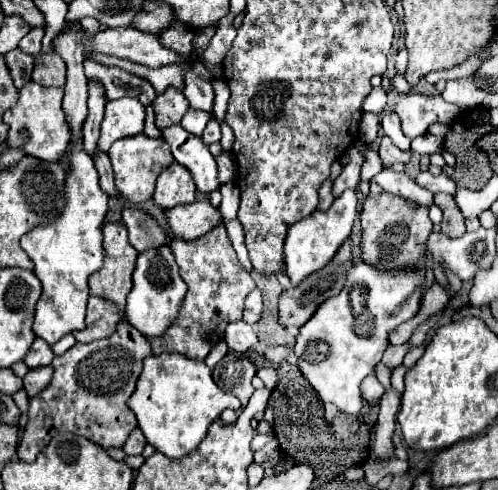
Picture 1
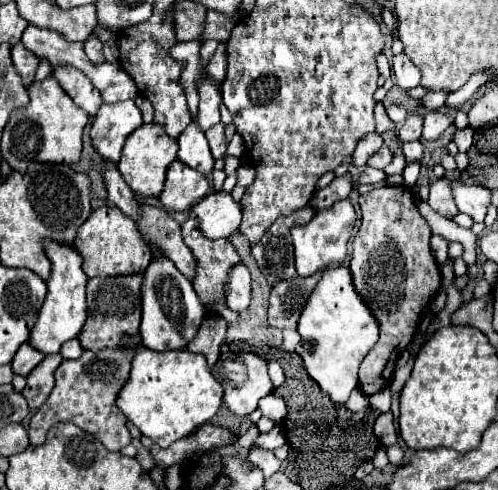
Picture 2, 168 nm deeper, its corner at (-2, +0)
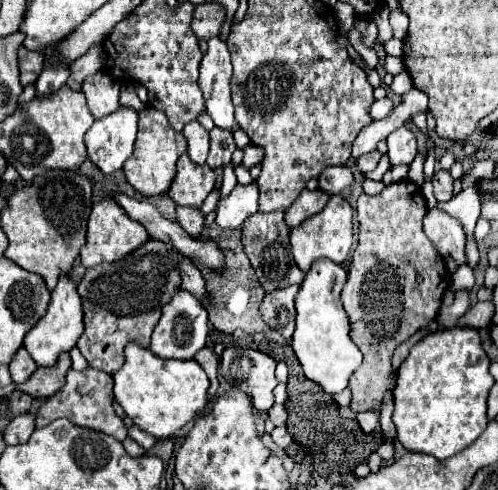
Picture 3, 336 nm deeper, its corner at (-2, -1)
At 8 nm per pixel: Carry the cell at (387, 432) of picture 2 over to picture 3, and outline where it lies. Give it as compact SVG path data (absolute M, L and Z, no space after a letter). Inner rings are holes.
M374 411L358 413L356 419L358 419L358 423L360 423L360 427L362 427L364 433L372 433L376 429L376 425L378 425L378 413L374 413Z

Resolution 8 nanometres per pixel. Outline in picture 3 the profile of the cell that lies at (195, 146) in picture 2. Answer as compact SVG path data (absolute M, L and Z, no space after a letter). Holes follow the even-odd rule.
M190 121L184 125L182 133L188 139L188 155L194 163L206 163L206 155L208 155L208 131L198 123L198 121Z

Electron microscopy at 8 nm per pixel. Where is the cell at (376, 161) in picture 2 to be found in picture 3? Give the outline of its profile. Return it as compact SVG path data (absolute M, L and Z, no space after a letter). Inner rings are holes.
M370 151L370 153L366 153L366 155L362 155L362 157L356 159L356 167L358 167L362 173L372 171L372 169L378 165L380 157L382 157L382 155L380 155L378 151Z

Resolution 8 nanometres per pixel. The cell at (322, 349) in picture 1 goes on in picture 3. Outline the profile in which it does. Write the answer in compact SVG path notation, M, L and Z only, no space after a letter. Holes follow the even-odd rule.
M318 259L312 263L310 271L296 293L296 329L292 337L292 349L302 363L304 375L314 383L322 385L326 393L336 395L348 387L350 375L362 363L362 353L348 335L346 311L342 311L340 291L346 283L346 271L342 265L330 259Z

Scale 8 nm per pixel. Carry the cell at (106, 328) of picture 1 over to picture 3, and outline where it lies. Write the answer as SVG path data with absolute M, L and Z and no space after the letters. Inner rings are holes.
M148 239L120 261L100 263L86 269L82 281L78 283L86 329L76 347L86 357L90 367L114 373L124 363L124 347L130 341L140 347L148 347L150 335L162 315L162 307L182 285L178 269L180 259L182 253L178 253L174 245Z

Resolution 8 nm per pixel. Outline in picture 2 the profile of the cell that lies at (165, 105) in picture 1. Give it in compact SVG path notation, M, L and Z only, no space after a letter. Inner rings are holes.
M158 6L158 10L154 10L154 18L148 18L138 26L130 26L130 30L124 30L122 34L118 34L118 44L120 44L118 64L122 70L126 70L132 76L140 96L152 102L154 122L160 124L168 136L176 138L192 122L192 116L186 104L186 96L182 94L182 88L180 88L182 68L178 66L178 62L170 62L170 56L166 54L166 50L176 44L176 38L174 38L170 20L164 20L162 12L164 12L164 6L162 8Z

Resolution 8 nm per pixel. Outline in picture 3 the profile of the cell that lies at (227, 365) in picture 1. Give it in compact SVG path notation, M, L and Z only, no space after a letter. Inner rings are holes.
M228 347L220 357L220 373L226 381L238 383L252 399L254 407L268 413L274 405L274 387L278 385L274 377L276 361L256 349Z

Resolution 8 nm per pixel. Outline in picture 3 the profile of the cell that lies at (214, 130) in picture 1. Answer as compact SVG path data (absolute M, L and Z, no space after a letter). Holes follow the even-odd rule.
M214 127L210 131L210 153L206 159L206 165L210 165L212 169L220 169L226 167L232 159L232 153L236 149L234 137L230 131L222 131L220 127Z

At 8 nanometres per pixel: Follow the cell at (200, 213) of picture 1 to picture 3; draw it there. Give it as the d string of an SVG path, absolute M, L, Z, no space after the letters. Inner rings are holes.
M252 181L250 185L236 185L232 193L218 203L216 223L222 229L240 227L250 215L258 211L258 185Z

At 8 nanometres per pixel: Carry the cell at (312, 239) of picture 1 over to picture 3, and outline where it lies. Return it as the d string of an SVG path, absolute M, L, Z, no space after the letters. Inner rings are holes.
M332 195L326 207L318 215L304 219L298 227L290 231L290 245L292 245L294 261L302 273L306 273L310 265L322 257L334 263L344 263L352 247L352 207L350 203L342 195Z

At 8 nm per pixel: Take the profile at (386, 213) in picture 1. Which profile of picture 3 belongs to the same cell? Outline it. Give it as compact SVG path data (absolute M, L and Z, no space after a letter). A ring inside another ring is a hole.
M412 181L392 183L374 197L366 195L366 193L362 193L358 197L356 219L360 225L360 237L358 237L358 247L356 247L350 267L348 267L348 281L342 289L342 305L350 319L350 339L358 345L358 349L364 355L362 365L352 373L350 383L348 383L348 387L352 391L350 409L354 413L370 411L370 409L380 413L384 395L392 387L394 349L400 343L408 341L418 329L426 327L438 315L444 291L450 287L448 267L446 267L442 255L436 251L434 243L422 231L422 219L424 219L426 211L428 211L428 207L426 207L424 195L422 195L420 187Z

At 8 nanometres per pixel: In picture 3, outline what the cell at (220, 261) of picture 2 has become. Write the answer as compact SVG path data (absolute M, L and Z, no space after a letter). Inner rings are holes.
M176 205L176 219L178 219L178 223L182 225L182 229L184 229L190 237L198 237L198 235L202 233L204 217L202 217L202 213L200 213L198 209Z

